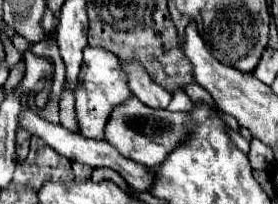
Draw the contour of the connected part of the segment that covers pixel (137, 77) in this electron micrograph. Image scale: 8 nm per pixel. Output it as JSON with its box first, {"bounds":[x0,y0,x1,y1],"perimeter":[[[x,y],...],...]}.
{"bounds":[121,60,171,108],"perimeter":[[[137,60],[133,62],[121,62],[123,64],[123,72],[127,74],[127,84],[131,88],[131,92],[147,106],[151,108],[167,108],[167,104],[171,102],[171,92],[167,92],[163,86],[159,86],[143,68],[143,64],[139,64]]]}

